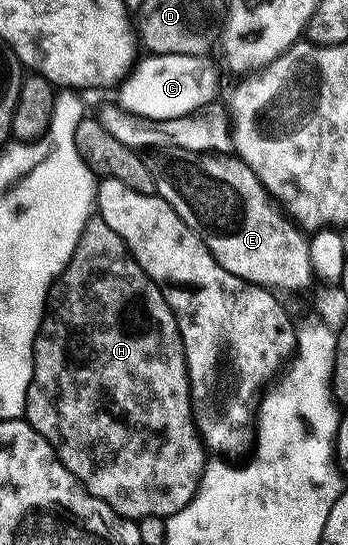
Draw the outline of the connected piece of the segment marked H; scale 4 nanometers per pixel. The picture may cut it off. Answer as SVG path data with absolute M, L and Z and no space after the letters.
M91 217L87 221L75 245L71 261L49 290L49 302L45 305L45 315L41 318L41 327L37 330L33 342L29 388L23 392L23 418L46 439L56 453L58 461L77 478L77 482L86 491L99 497L99 501L111 505L111 509L115 509L115 513L119 513L125 519L136 521L143 517L168 517L179 513L179 509L183 509L192 501L198 485L201 484L201 475L205 472L207 462L207 449L197 434L197 426L193 423L193 406L189 400L189 374L175 313L167 305L155 281L151 281L151 277L147 277L147 273L143 273L141 266L131 257L119 233L115 233L115 229L111 229L111 225L107 225L99 217Z

